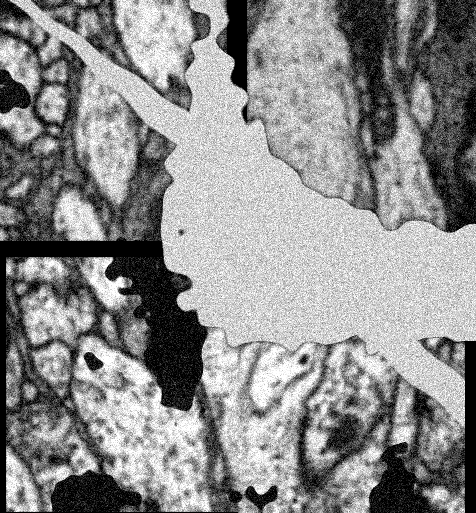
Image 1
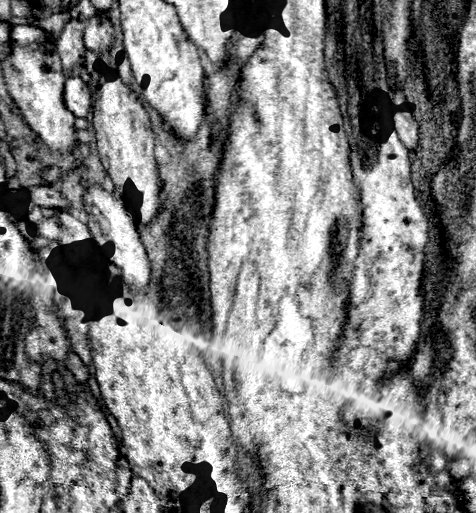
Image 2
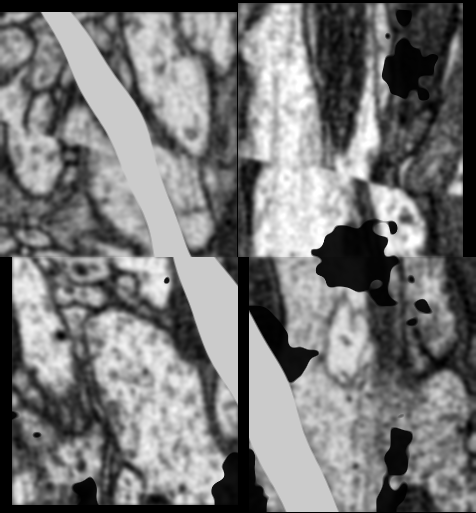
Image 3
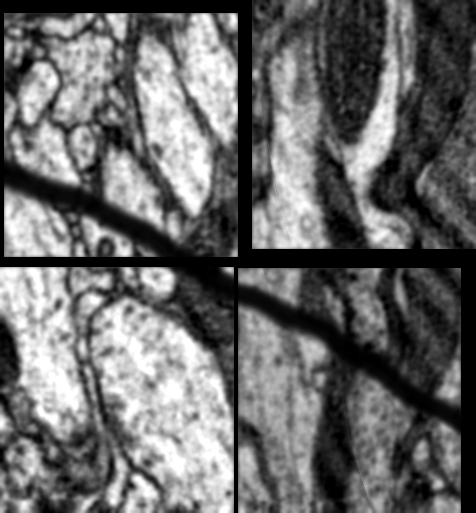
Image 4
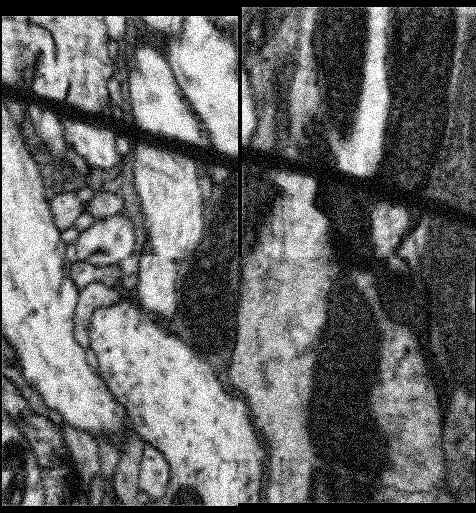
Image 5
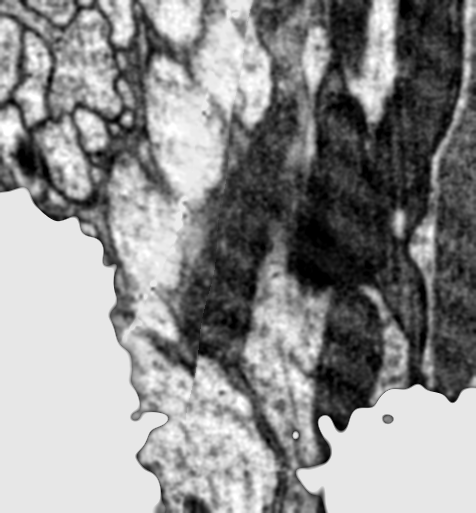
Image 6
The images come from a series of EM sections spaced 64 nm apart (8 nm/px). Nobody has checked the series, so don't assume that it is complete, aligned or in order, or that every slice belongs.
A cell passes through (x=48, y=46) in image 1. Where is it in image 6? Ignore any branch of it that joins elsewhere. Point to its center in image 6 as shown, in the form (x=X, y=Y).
(x=85, y=74)

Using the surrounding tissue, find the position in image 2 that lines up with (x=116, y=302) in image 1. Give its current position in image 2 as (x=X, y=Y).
(x=129, y=256)

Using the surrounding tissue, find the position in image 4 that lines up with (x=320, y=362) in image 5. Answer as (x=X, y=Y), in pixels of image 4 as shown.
(x=327, y=375)

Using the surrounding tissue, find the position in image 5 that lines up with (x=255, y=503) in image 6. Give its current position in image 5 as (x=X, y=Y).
(x=245, y=490)

